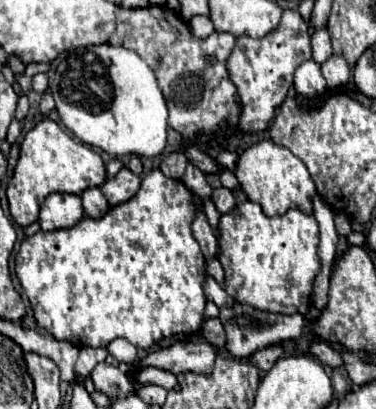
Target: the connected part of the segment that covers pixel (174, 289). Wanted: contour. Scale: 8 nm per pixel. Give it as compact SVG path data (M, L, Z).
M154 169L144 177L144 181L140 185L140 191L130 201L120 203L116 207L110 207L110 211L102 219L84 217L82 221L78 221L70 229L58 229L58 231L52 231L52 233L38 231L36 235L26 237L20 245L18 255L16 255L16 275L20 279L20 285L26 293L26 297L30 299L36 321L48 333L52 333L58 341L70 341L78 349L82 349L82 347L108 347L108 343L114 341L116 337L126 337L132 345L136 345L140 349L148 349L164 337L194 335L204 321L206 297L204 297L204 291L202 291L202 283L206 279L206 263L204 263L204 255L202 255L202 251L200 251L200 247L198 247L198 243L196 243L196 239L192 237L192 231L190 231L192 217L194 217L194 205L190 201L190 191L186 189L186 185L180 179L164 177L160 169Z

